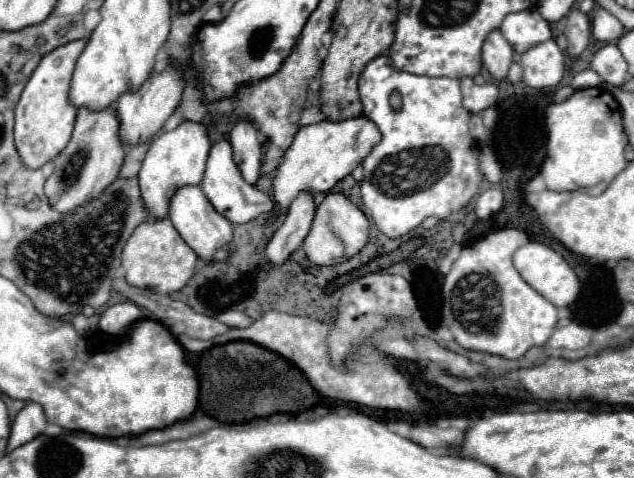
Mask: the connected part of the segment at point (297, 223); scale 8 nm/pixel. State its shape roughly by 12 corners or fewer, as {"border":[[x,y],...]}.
{"border":[[312,194],[292,202],[264,254],[280,268],[310,232]]}

